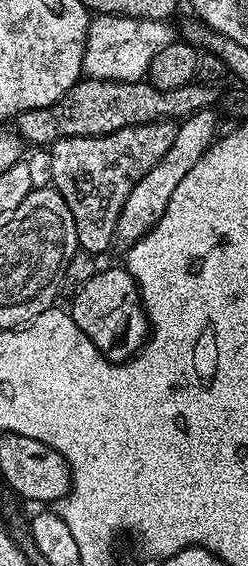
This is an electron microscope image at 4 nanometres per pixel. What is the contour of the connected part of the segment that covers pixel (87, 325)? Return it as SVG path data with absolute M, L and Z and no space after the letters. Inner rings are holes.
M125 267L106 268L95 272L88 282L73 293L74 305L70 308L69 319L75 328L91 340L102 351L107 360L125 362L141 349L148 336L146 311L138 293L138 283Z

